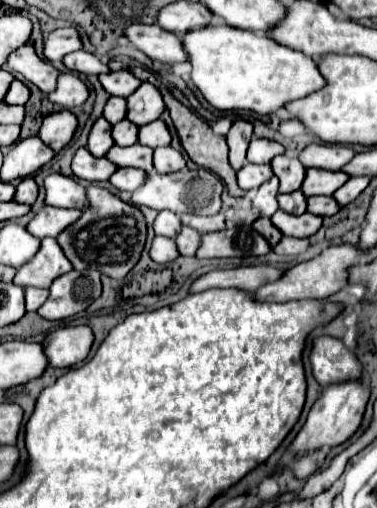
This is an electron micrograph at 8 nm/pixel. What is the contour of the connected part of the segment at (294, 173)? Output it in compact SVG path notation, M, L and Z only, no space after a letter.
M278 155L276 159L272 159L272 171L274 175L280 179L280 193L290 193L302 187L304 181L304 165L290 155Z

